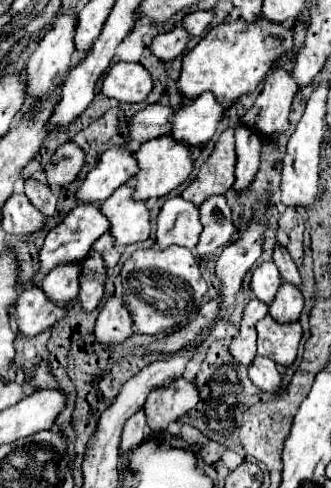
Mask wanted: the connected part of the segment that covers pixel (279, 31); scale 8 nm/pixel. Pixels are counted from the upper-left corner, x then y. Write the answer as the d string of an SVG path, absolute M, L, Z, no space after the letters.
M243 19L235 23L221 23L213 27L183 57L177 89L185 99L195 99L201 93L209 91L223 107L229 107L237 97L255 91L261 77L269 73L275 61L287 57L291 47L293 47L293 29L289 23L273 25L261 19L255 23L247 23Z

